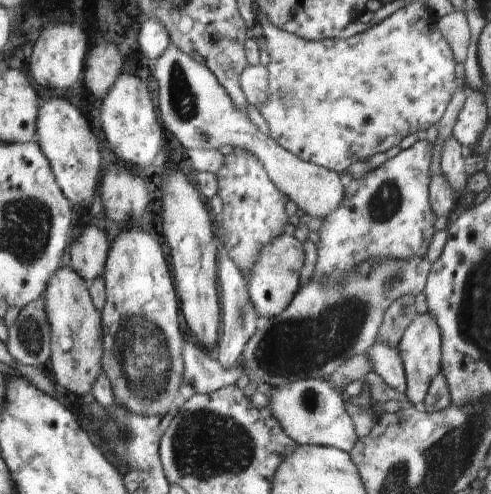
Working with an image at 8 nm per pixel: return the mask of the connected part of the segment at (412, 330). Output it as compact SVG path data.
M428 312L423 315L417 314L404 331L397 349L405 370L407 382L405 394L410 402L421 407L430 383L441 372L441 334L435 318Z

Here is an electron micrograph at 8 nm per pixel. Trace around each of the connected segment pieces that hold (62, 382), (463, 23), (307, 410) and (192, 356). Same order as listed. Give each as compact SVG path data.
M64 262L48 279L42 296L51 330L49 370L54 373L60 388L64 386L77 396L91 392L96 377L102 373L101 358L104 354L101 314L93 305L88 285Z
M454 11L441 16L438 21L439 31L450 46L458 66L465 61L468 54L468 45L471 39L471 30L462 11Z
M298 379L283 387L275 387L268 394L271 415L280 423L282 430L298 445L331 446L342 449L347 453L352 450L354 443L359 439L354 431L350 415L344 409L344 402L332 383L322 379Z
M184 340L182 352L183 381L180 381L171 404L172 410L179 409L195 394L210 394L225 386L234 385L238 378L246 373L246 369L241 364L232 370L224 369L218 360L213 360L202 352L200 347L189 341Z

